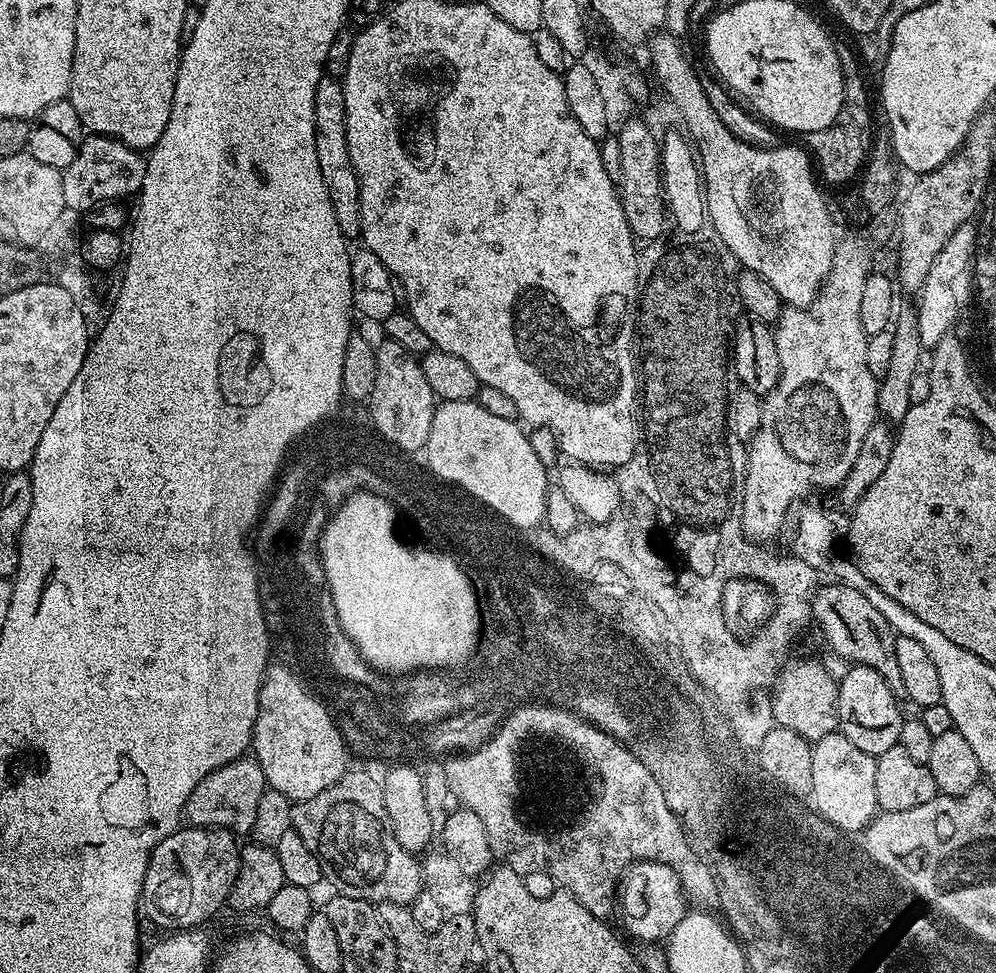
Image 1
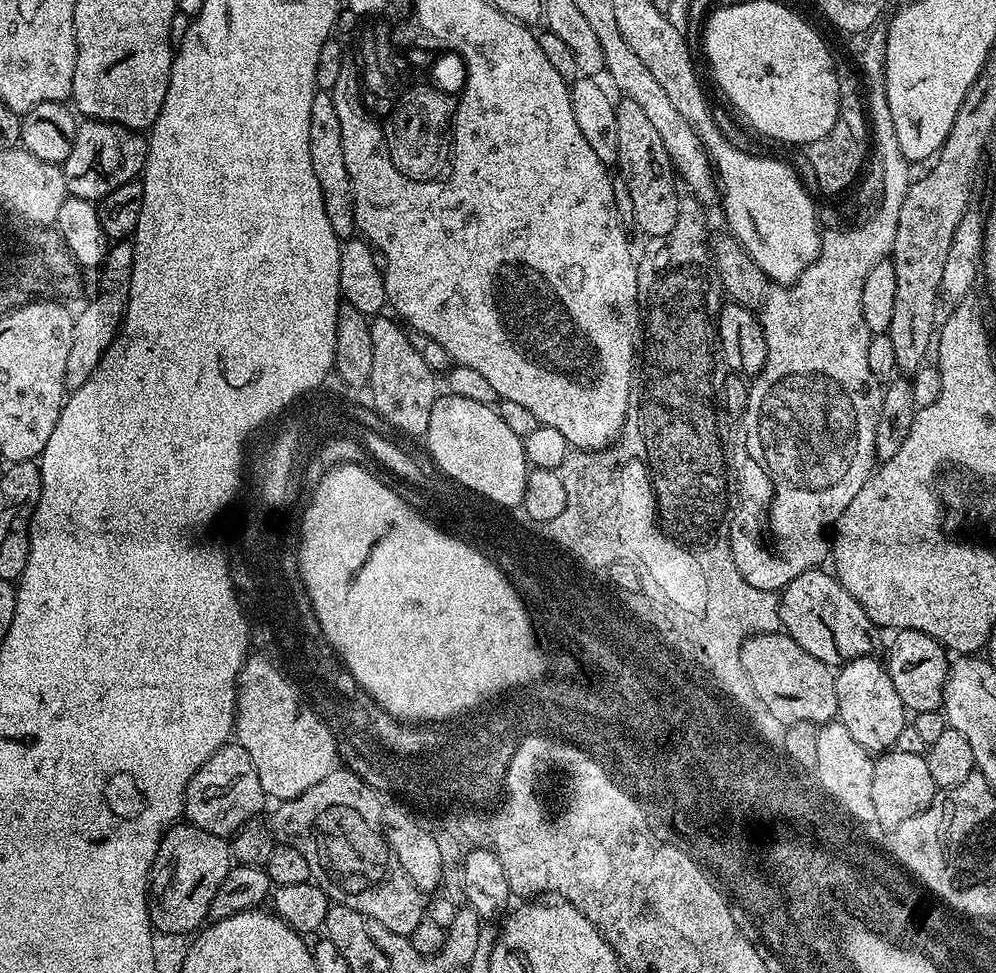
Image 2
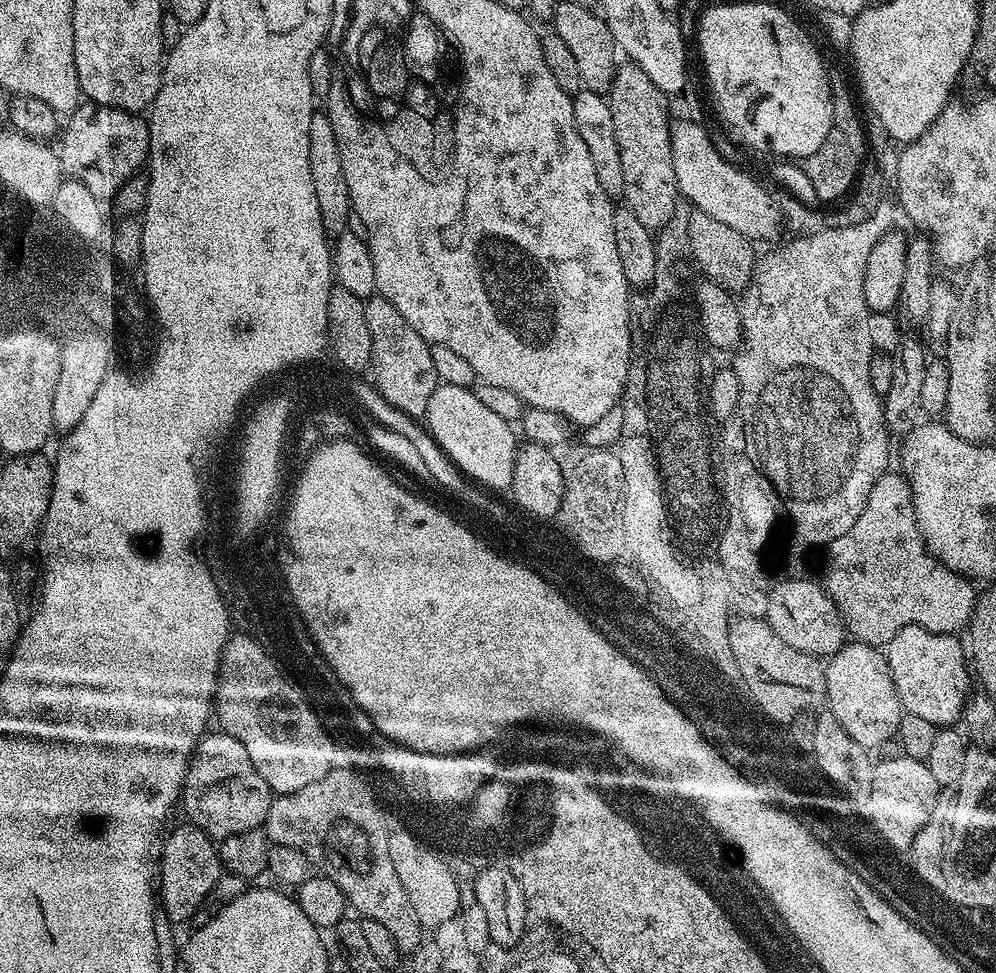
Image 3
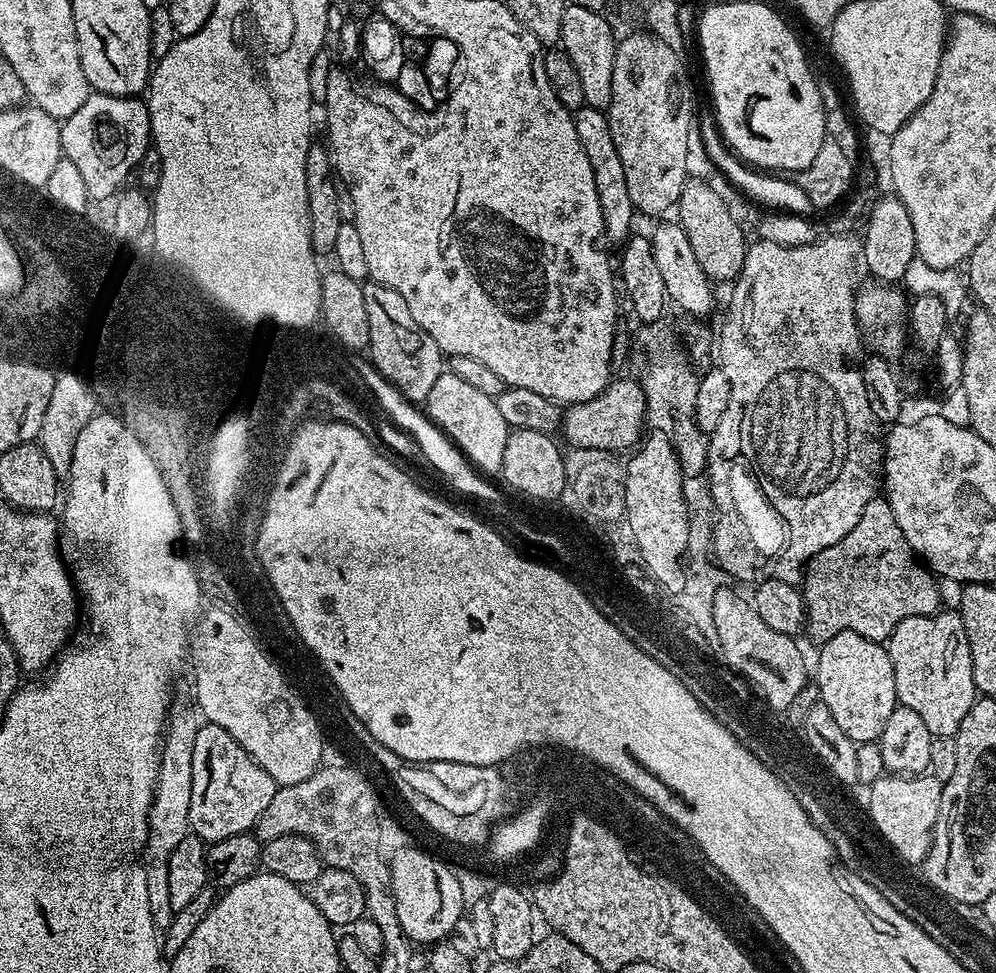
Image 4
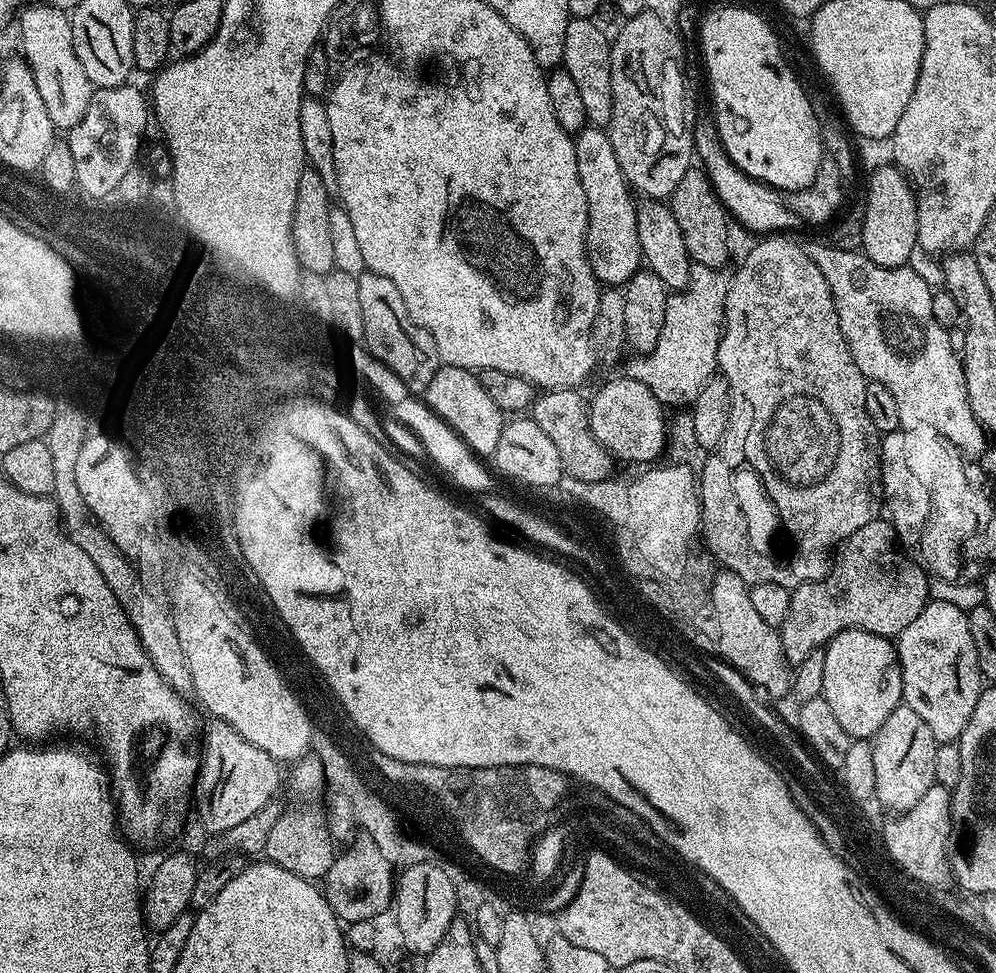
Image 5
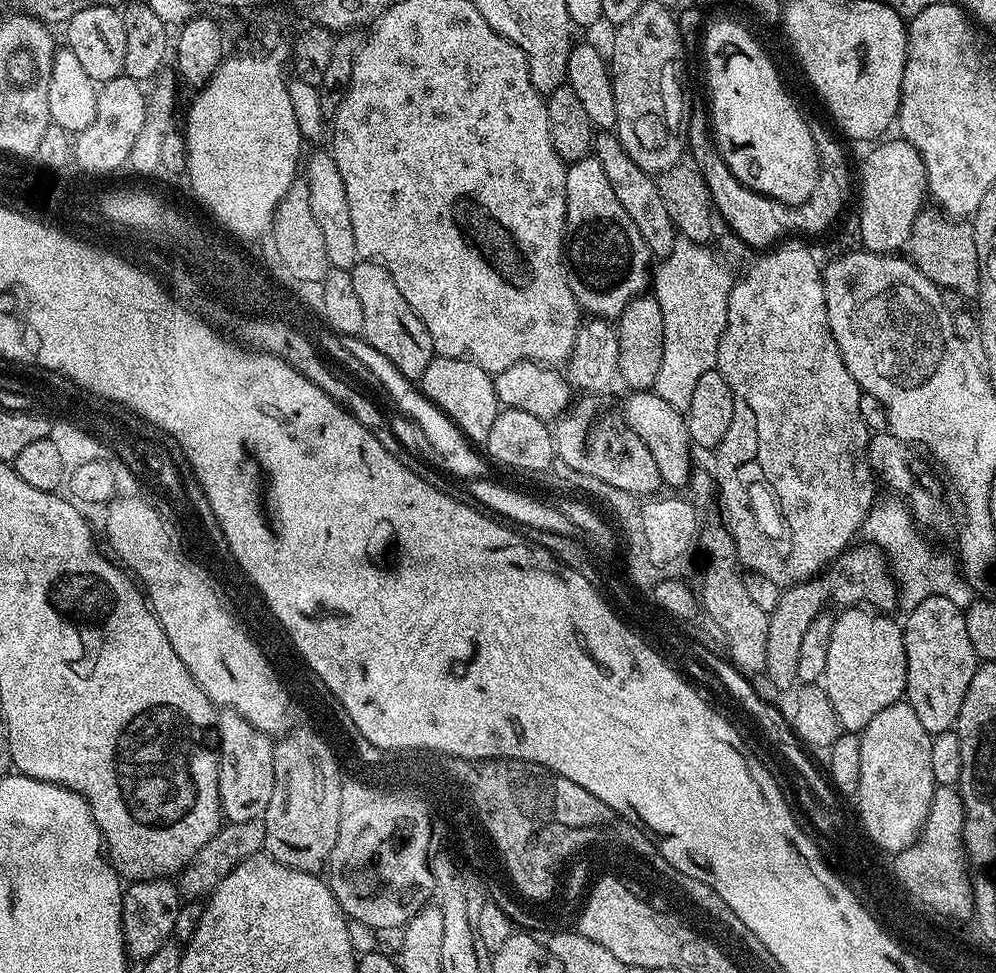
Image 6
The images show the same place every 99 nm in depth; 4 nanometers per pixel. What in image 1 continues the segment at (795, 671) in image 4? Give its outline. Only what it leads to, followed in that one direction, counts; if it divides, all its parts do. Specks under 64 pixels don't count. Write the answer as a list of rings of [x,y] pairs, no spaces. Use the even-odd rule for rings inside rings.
[[[789,659],[783,665],[774,691],[776,701],[770,707],[773,721],[781,723],[794,734],[802,734],[810,742],[820,740],[826,734],[837,731],[836,703],[838,702],[838,680],[831,676],[816,660]]]

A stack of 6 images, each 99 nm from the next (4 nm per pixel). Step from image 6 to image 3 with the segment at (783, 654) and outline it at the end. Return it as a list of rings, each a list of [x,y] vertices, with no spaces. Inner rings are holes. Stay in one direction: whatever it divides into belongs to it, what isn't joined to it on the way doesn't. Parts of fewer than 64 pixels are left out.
[[[889,470],[874,482],[862,512],[854,521],[854,526],[846,530],[837,540],[827,545],[828,557],[824,560],[822,583],[828,597],[834,602],[844,619],[849,637],[861,644],[887,646],[902,630],[902,626],[922,626],[931,632],[960,634],[968,627],[968,620],[976,605],[978,588],[967,576],[952,572],[925,548],[916,525],[915,510],[912,505],[911,488],[899,471]]]

